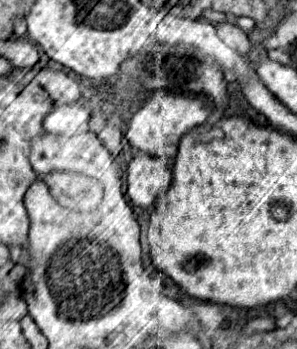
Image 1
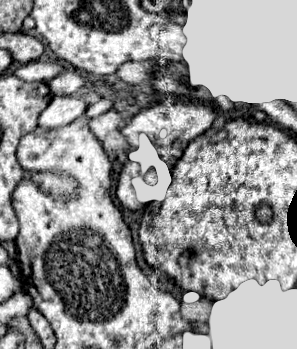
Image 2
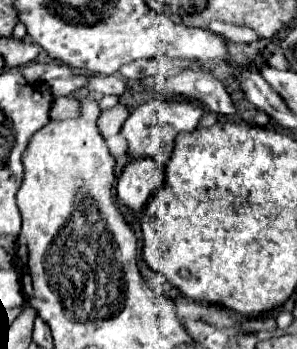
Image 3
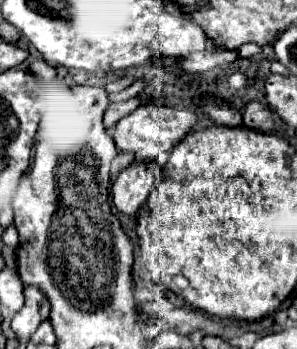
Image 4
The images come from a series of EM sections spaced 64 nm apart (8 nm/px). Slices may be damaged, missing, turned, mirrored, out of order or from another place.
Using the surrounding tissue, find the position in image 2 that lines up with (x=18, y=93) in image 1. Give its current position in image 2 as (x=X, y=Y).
(x=19, y=89)

